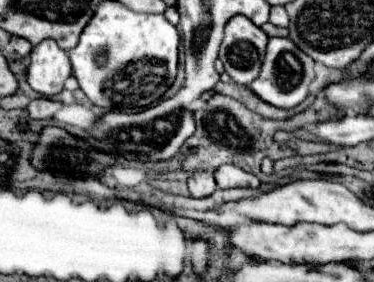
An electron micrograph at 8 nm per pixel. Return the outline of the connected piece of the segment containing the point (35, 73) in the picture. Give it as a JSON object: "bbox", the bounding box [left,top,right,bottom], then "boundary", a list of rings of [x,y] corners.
{"bbox":[28,38,72,98],"boundary":[[[48,38],[32,48],[30,58],[28,84],[46,98],[58,94],[64,88],[64,80],[72,74],[66,50]]]}

